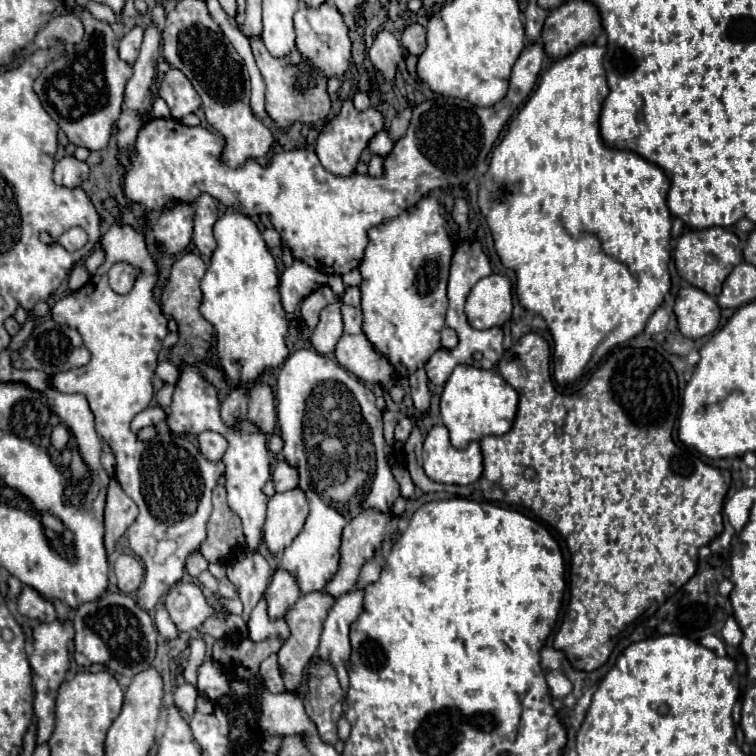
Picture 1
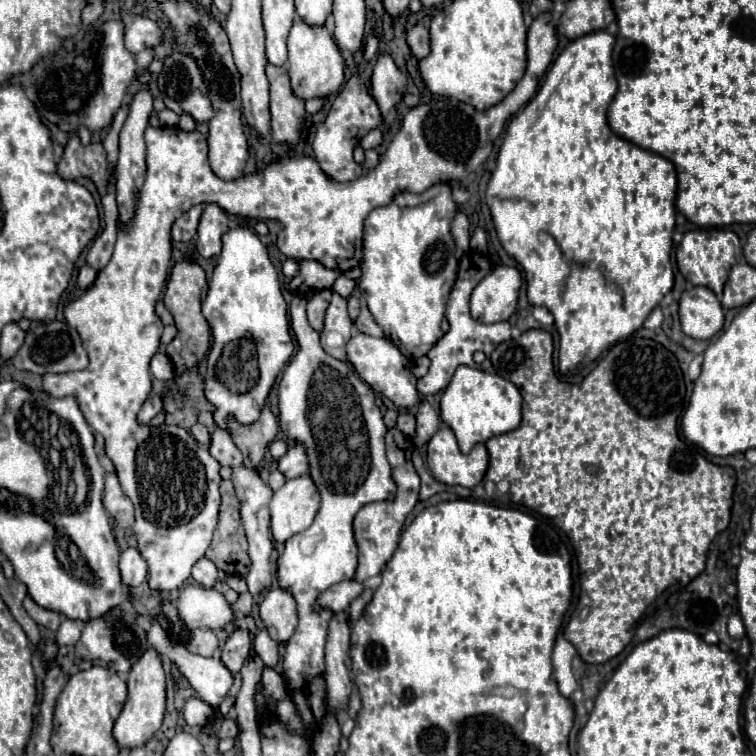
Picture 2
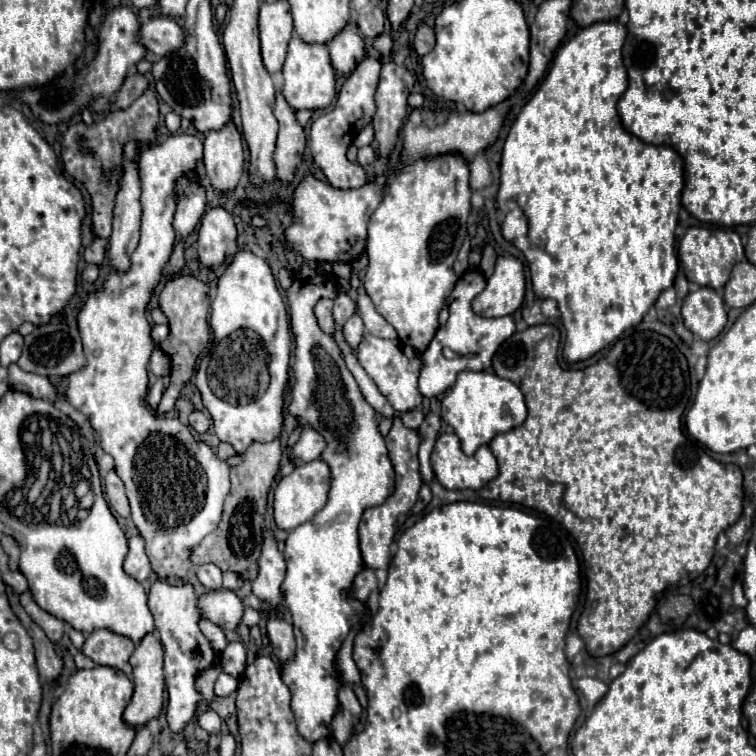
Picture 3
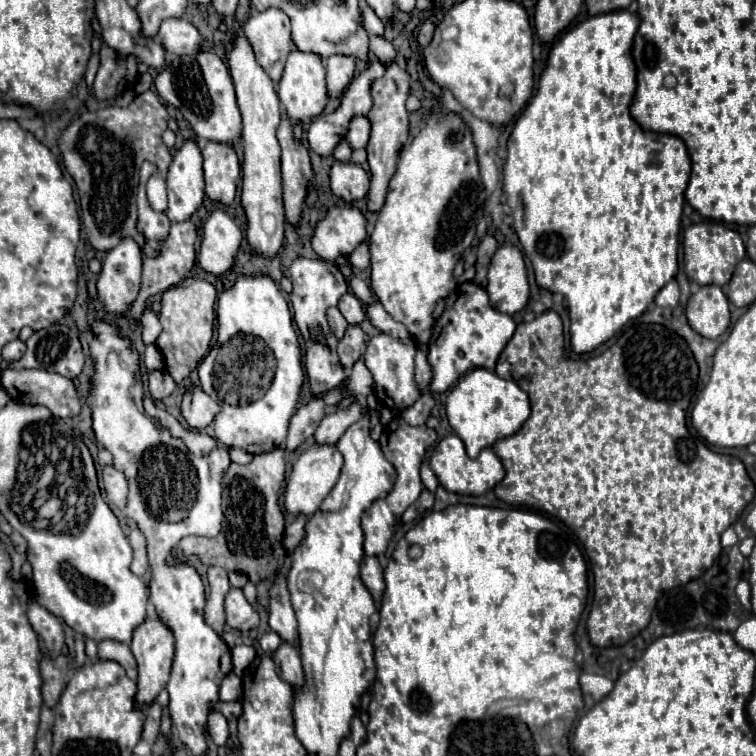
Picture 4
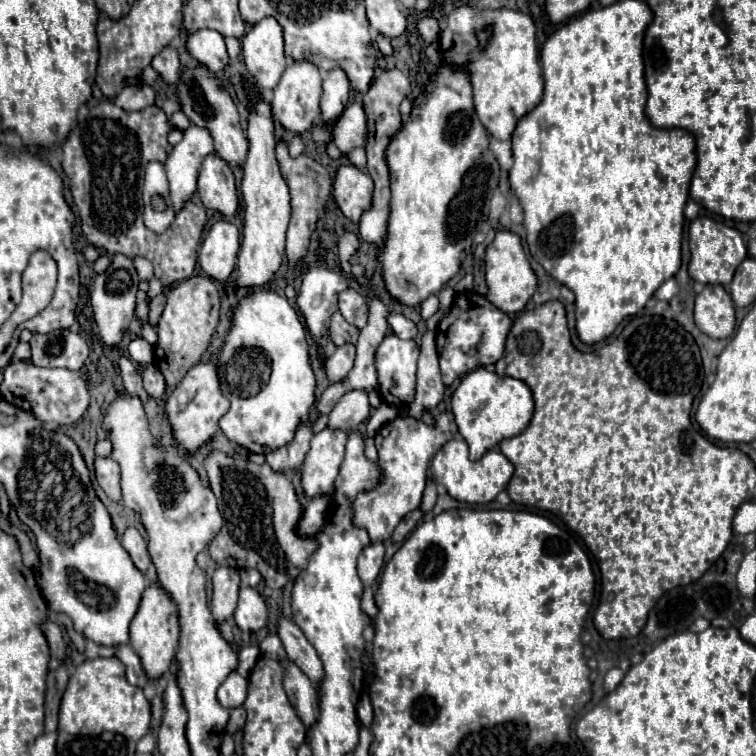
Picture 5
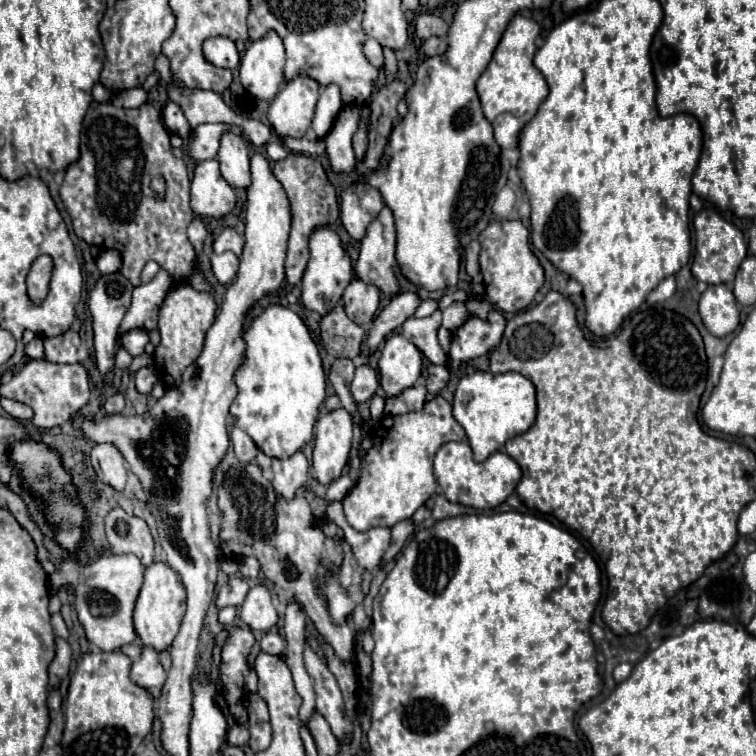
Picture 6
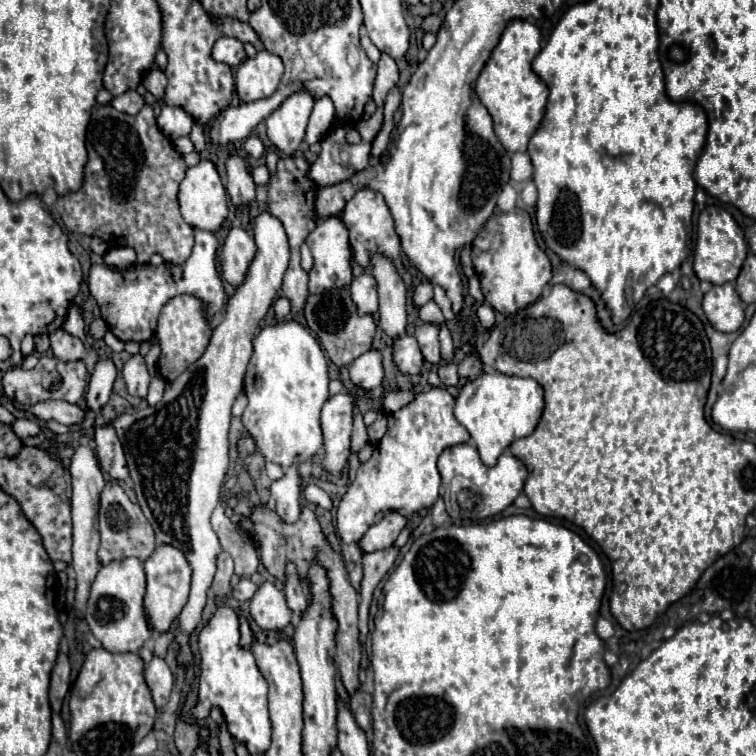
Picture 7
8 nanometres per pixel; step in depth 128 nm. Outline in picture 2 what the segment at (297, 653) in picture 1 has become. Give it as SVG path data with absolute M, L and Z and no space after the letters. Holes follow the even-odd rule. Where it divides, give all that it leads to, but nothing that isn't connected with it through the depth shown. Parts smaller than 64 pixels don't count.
M346 580L346 582L334 584L324 594L318 596L318 608L326 608L326 610L332 610L332 612L340 614L340 612L344 612L350 606L350 602L360 592L362 592L362 584L358 584L354 580Z

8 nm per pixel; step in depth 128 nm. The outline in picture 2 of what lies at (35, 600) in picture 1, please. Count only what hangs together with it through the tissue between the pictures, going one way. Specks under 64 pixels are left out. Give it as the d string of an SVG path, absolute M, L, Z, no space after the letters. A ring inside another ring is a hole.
M30 596L24 598L24 608L26 608L28 616L30 616L36 624L46 626L46 628L50 628L52 632L58 630L60 622L62 622L62 616L60 616L58 612L54 612L54 610L46 610L46 608L40 608Z

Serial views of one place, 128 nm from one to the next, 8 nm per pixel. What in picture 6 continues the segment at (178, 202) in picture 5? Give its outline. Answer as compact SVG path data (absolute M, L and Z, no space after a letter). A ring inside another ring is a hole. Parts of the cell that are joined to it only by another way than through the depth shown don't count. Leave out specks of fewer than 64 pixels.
M200 124L200 128L196 128L196 132L190 132L188 144L186 144L186 154L190 160L194 160L196 164L214 158L218 154L220 148L220 134L224 130L228 130L228 124Z

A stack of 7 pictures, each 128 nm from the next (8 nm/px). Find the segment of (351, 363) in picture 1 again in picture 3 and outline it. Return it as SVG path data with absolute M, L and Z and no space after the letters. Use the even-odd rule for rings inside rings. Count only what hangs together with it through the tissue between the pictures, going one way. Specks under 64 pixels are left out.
M366 332L362 342L356 348L356 358L396 412L408 412L422 404L422 394L418 392L420 360L418 356L406 356L398 340L384 340L384 338L378 338Z

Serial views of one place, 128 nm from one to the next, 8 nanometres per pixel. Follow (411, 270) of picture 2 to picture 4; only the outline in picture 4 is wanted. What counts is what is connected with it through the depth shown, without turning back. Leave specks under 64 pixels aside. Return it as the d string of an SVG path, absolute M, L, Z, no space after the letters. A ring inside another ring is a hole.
M430 114L426 118L426 128L422 128L410 144L406 144L400 152L400 162L396 174L388 184L388 196L378 212L378 220L374 232L370 236L370 286L384 310L396 320L402 322L416 344L428 344L432 336L434 316L432 310L436 302L448 296L456 288L456 280L452 270L460 260L464 248L472 242L476 232L476 222L484 214L482 204L486 200L486 192L478 174L476 148L472 142L470 128L456 114L448 114L438 118Z

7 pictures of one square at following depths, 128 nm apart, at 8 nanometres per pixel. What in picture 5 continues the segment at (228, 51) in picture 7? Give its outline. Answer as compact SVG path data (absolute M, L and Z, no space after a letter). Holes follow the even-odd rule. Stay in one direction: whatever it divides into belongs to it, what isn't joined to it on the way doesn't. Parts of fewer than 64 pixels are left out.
M198 30L190 34L186 38L186 52L216 74L220 74L230 60L224 38L216 30Z

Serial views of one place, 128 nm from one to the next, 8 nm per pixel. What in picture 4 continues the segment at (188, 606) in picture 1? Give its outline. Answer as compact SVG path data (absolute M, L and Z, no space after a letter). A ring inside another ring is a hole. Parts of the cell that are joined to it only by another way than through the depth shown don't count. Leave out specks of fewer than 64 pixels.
M230 588L224 600L224 610L226 610L226 624L234 630L248 632L258 626L258 614L254 606L248 604L240 588Z

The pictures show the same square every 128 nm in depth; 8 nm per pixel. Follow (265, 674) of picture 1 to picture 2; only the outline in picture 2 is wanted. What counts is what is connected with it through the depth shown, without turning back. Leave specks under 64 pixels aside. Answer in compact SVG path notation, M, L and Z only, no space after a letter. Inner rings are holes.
M260 628L258 630L258 634L254 638L254 650L262 658L262 662L264 662L266 668L276 668L279 659L278 652L280 650L278 648L280 648L280 644L268 635L266 628Z

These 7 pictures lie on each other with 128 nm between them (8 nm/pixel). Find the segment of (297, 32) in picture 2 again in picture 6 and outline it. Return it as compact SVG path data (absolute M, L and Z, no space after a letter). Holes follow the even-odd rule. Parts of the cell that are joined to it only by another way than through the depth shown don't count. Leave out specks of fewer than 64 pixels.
M296 76L280 88L278 96L270 102L268 120L280 136L302 138L312 124L314 108L318 102L320 84L310 76Z

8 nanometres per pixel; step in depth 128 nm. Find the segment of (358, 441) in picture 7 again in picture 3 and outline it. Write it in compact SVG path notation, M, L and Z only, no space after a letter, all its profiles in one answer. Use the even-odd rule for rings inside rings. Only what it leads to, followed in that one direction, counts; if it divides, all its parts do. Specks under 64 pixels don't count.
M354 312L348 322L344 324L344 336L346 336L346 342L356 350L356 346L360 344L362 340L362 334L364 334L364 324L360 320L360 316Z

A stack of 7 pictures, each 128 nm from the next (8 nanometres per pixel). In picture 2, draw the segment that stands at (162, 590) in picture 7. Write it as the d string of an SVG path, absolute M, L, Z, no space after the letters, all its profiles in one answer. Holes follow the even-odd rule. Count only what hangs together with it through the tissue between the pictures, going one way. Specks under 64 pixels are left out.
M146 650L144 656L132 666L128 674L128 698L126 704L114 722L112 736L120 750L134 750L138 746L144 746L154 732L162 726L164 718L164 706L166 706L166 676L160 662L158 652Z

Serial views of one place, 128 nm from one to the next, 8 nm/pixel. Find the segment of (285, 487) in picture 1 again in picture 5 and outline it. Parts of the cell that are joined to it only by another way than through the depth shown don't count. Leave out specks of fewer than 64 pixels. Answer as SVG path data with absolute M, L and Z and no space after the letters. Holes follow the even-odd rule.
M352 390L340 398L340 402L328 414L328 428L350 432L370 416L368 394L362 390Z

